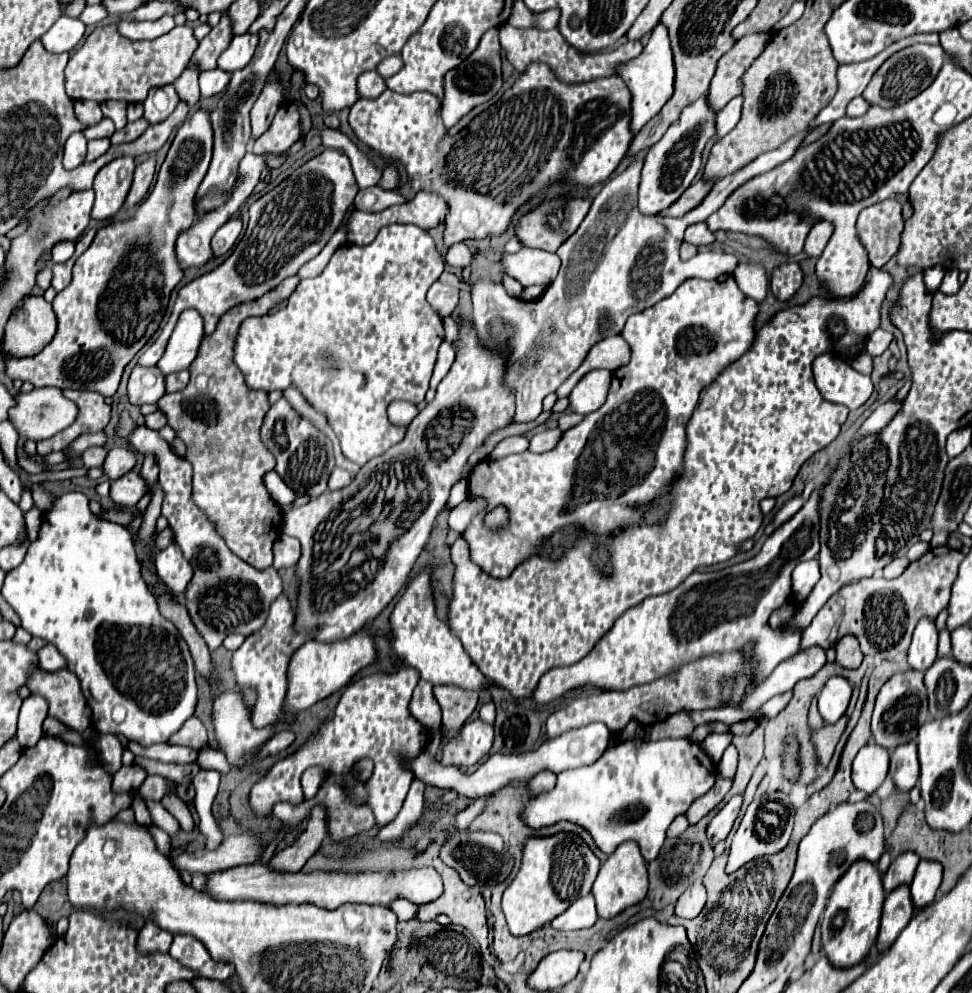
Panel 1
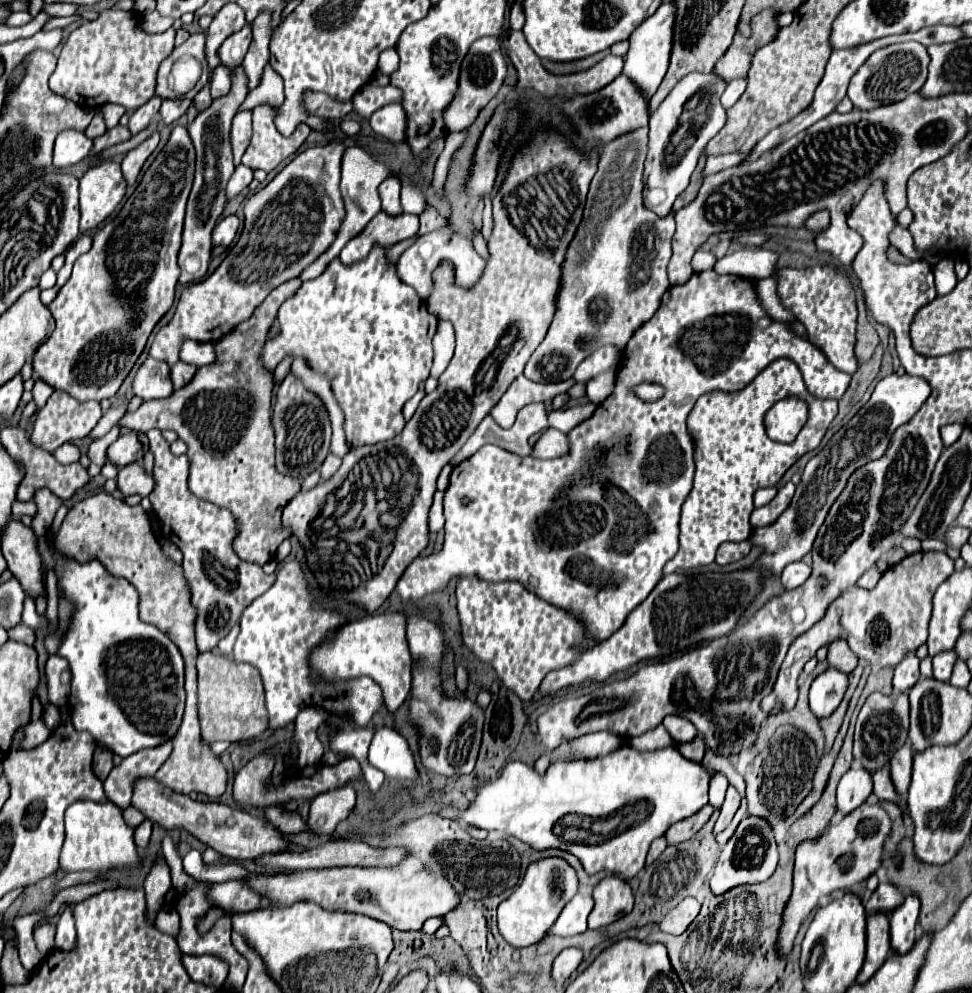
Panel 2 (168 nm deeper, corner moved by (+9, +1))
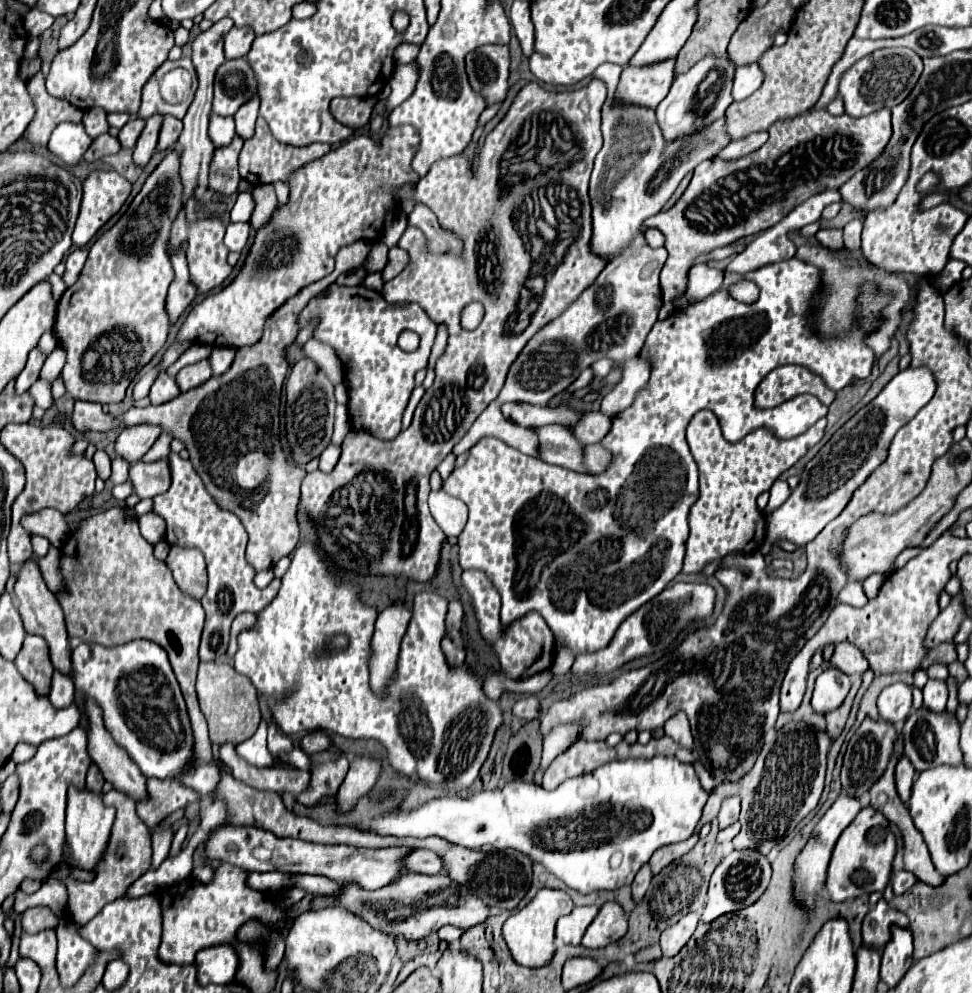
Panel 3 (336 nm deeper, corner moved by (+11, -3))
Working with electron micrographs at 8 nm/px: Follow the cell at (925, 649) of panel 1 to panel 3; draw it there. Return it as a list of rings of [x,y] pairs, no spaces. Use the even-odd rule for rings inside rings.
[[[894,682],[878,698],[880,716],[892,724],[902,724],[912,708],[912,688],[906,682]]]

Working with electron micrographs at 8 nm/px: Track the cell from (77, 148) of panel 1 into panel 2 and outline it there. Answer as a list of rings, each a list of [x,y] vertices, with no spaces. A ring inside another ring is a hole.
[[[74,128],[62,130],[54,144],[54,166],[68,168],[82,162],[92,150],[92,140]]]

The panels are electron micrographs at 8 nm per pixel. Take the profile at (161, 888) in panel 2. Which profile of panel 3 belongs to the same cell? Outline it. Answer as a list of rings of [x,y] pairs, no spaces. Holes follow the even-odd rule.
[[[156,828],[152,834],[152,868],[156,870],[164,858],[168,856],[172,842],[172,830],[170,828]]]

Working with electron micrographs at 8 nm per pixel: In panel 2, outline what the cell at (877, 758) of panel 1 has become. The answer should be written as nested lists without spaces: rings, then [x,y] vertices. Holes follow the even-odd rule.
[[[852,766],[838,784],[836,810],[846,816],[852,810],[856,810],[870,794],[872,794],[872,778],[868,770],[860,770],[860,766]]]

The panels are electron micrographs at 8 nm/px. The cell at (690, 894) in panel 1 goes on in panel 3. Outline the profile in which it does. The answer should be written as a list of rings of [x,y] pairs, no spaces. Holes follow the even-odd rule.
[[[690,912],[686,916],[682,916],[674,926],[668,926],[662,936],[660,936],[660,946],[662,946],[662,954],[666,956],[676,956],[680,952],[680,948],[688,942],[688,938],[694,934],[696,924],[698,924],[698,914]]]

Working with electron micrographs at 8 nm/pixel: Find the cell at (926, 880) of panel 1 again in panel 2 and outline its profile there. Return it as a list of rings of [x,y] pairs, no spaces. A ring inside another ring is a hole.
[[[906,898],[900,910],[894,910],[890,916],[890,948],[894,954],[910,952],[916,938],[916,922],[918,922],[918,898]]]

